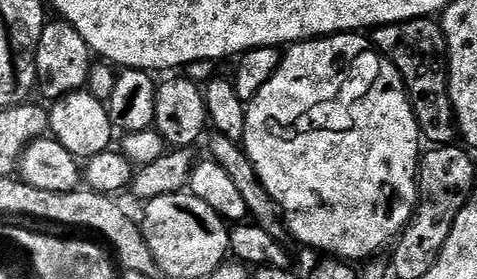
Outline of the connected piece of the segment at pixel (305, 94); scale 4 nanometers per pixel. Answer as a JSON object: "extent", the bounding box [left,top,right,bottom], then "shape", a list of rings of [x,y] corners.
{"extent":[244,32,424,263],"shape":[[[361,32],[336,33],[333,37],[316,37],[312,41],[300,41],[289,46],[283,52],[276,75],[272,75],[272,79],[268,79],[268,83],[264,83],[264,87],[260,87],[258,94],[247,104],[244,148],[256,167],[260,183],[264,183],[268,195],[272,195],[281,209],[282,220],[290,230],[291,238],[310,249],[319,249],[322,255],[351,263],[362,260],[365,262],[381,254],[378,252],[401,234],[418,208],[418,166],[424,149],[424,138],[418,131],[418,120],[410,106],[410,97],[406,93],[406,84],[402,82],[401,75],[390,60],[374,48],[371,38]]]}

